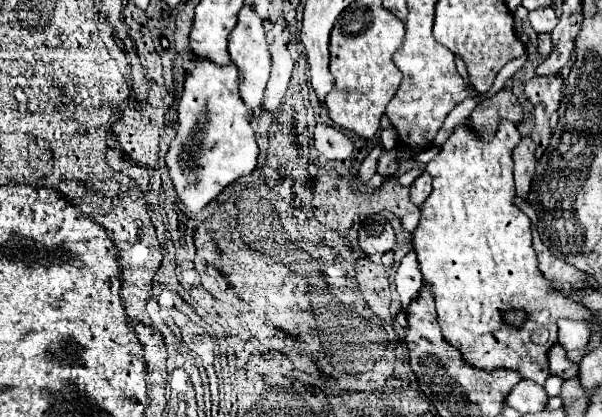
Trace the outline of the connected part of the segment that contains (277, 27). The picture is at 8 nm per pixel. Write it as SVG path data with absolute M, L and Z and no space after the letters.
M280 16L274 22L272 30L268 32L268 46L272 52L272 74L270 74L270 80L266 86L262 108L270 110L270 112L274 112L280 106L280 100L286 92L290 72L292 72L292 58L290 58L286 42L282 38L284 28L286 28L286 20L284 20L284 16Z

